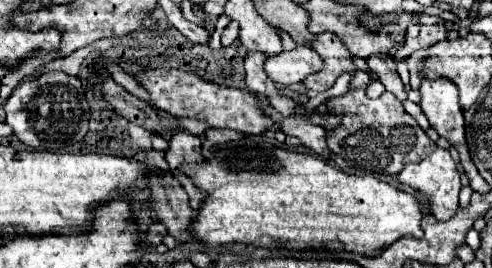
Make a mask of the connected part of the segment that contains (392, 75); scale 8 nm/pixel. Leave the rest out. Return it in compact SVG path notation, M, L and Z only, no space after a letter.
M379 53L371 55L371 57L365 59L365 63L377 75L377 79L385 85L387 91L391 91L399 101L405 101L407 99L403 81L399 79L397 69L395 69L395 63L393 63L393 59L388 54Z

